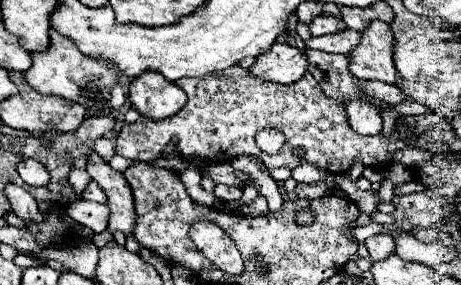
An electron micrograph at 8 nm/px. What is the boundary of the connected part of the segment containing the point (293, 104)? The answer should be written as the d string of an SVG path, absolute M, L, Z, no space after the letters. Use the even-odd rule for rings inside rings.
M236 64L226 68L226 72L216 72L214 76L204 76L198 80L176 80L176 86L188 94L186 106L178 114L164 120L140 116L134 124L124 124L116 138L116 154L128 160L154 162L164 154L168 144L174 144L176 152L184 158L202 158L210 164L230 162L238 156L250 156L262 162L266 170L292 170L300 164L300 158L292 152L302 148L306 162L334 174L344 174L354 162L362 162L364 166L372 168L382 164L386 166L388 152L402 150L406 146L398 134L392 134L388 140L382 134L354 134L350 124L346 124L346 108L326 98L310 72L302 76L302 80L284 86L254 76L248 68ZM262 128L278 128L286 134L286 144L278 156L268 156L256 146L254 136Z

